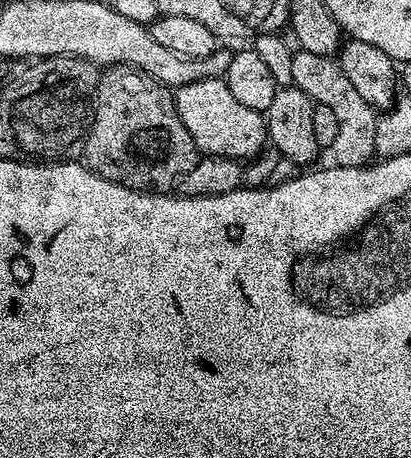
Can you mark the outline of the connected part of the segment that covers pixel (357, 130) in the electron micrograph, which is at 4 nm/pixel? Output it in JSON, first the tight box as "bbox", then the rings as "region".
{"bbox":[293,50,379,168],"region":[[[299,50],[293,55],[293,85],[301,89],[302,92],[307,93],[311,97],[315,104],[324,104],[329,106],[329,110],[333,110],[334,116],[337,117],[337,138],[333,138],[333,146],[329,149],[330,155],[335,155],[334,163],[340,168],[362,168],[372,163],[373,157],[375,156],[375,139],[377,138],[377,122],[379,116],[377,115],[376,109],[369,106],[369,102],[365,102],[365,98],[361,98],[361,94],[357,94],[356,88],[351,85],[349,78],[345,78],[345,74],[341,70],[338,59],[330,56],[322,56],[321,54],[309,54],[308,52]]]}

